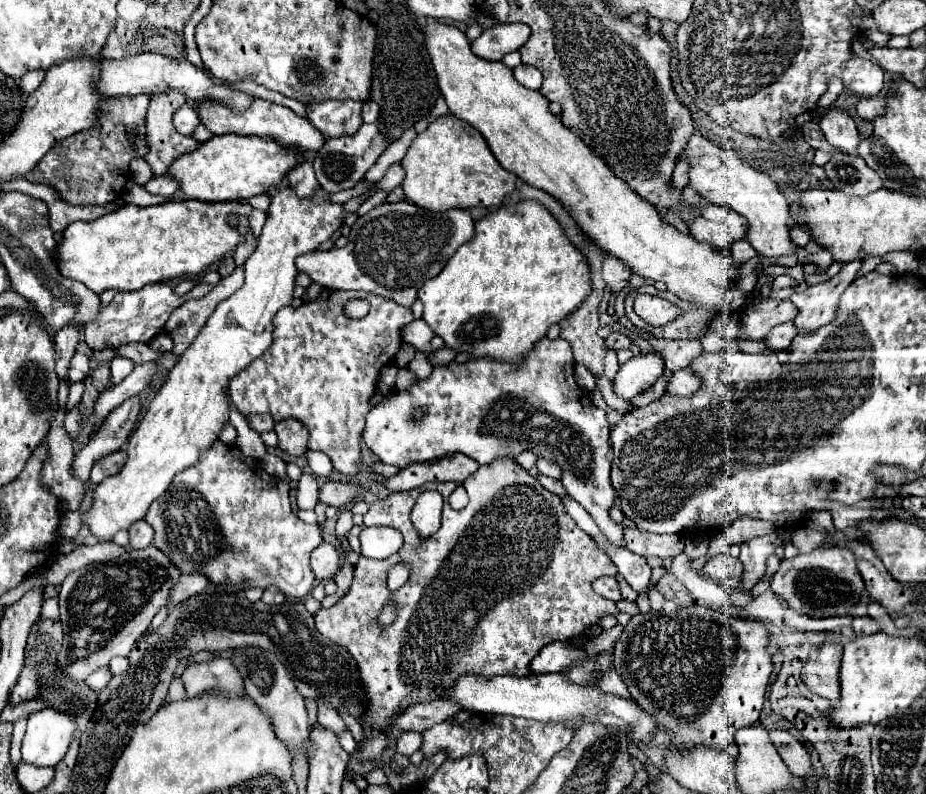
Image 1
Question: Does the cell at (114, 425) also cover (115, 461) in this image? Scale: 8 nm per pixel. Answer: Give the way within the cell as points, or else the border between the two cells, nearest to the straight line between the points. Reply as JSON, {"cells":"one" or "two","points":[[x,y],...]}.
{"cells":"two","points":[[94,485],[90,481],[93,464],[102,459],[102,457],[107,457],[110,453],[124,449]]}

